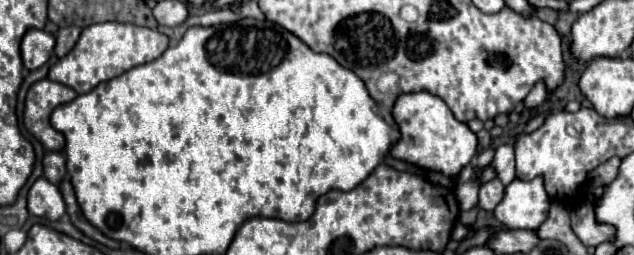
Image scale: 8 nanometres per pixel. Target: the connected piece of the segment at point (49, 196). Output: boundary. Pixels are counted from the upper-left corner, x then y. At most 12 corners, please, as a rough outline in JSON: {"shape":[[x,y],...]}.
{"shape":[[38,178],[28,192],[28,212],[60,220],[66,204],[58,186]]}

